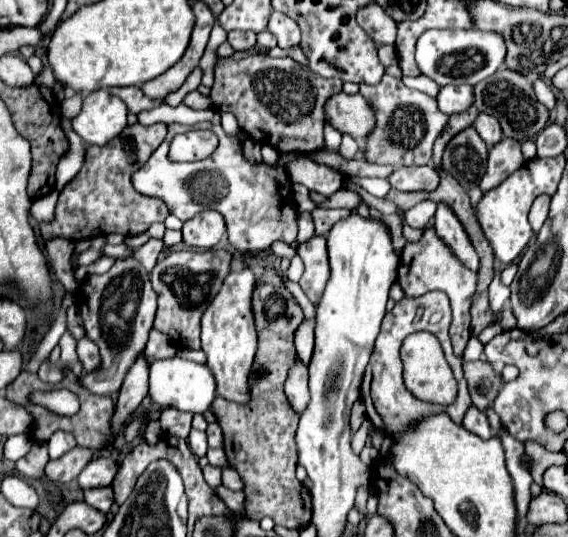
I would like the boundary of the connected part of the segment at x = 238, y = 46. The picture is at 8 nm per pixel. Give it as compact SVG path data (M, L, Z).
M227 32L227 42L233 46L233 50L247 50L257 44L255 32Z

